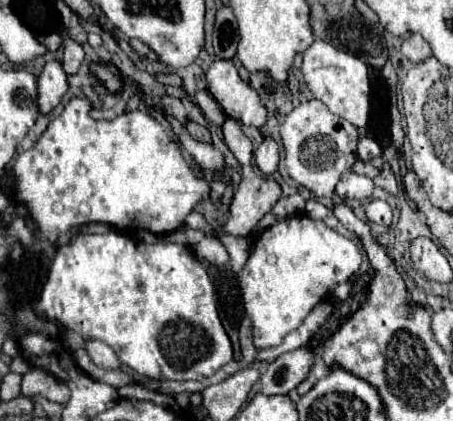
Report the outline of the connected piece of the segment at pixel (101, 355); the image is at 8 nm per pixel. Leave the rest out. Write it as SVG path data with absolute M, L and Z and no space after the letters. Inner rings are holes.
M87 339L85 343L85 351L87 355L91 357L91 361L103 369L117 369L119 367L119 361L117 361L117 355L111 351L109 345L101 343L101 341L95 341L95 339Z

